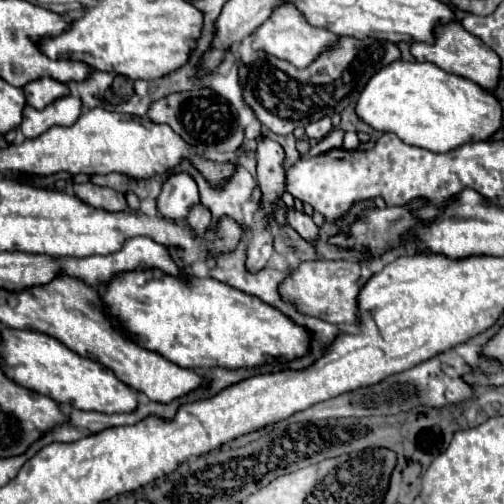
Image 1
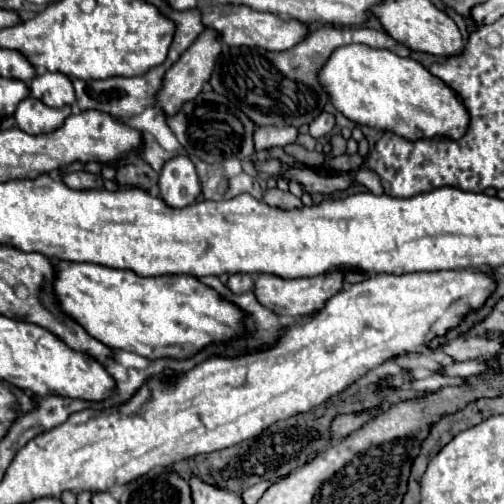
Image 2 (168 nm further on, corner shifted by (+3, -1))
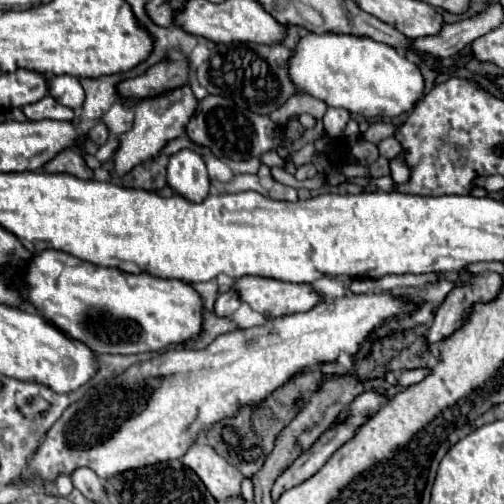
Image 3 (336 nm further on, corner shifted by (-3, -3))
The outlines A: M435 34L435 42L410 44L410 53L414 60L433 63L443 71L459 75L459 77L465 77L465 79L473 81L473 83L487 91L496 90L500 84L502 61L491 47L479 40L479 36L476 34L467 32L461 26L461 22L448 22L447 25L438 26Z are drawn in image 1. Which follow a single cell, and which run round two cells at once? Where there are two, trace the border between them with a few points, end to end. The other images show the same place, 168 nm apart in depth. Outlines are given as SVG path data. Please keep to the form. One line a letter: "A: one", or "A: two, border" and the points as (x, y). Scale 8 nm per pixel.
A: one

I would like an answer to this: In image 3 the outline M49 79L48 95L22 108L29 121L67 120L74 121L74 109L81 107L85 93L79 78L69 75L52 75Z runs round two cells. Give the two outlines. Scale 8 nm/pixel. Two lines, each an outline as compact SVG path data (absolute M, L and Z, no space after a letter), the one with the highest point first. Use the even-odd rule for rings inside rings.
M52 75L49 79L48 95L62 106L77 109L84 104L85 93L79 78L69 75Z
M46 95L44 98L34 102L34 104L28 104L22 108L23 114L29 121L39 120L67 120L74 121L74 109L62 106L58 101L54 100L52 96Z

